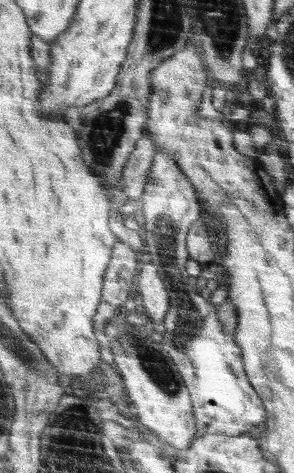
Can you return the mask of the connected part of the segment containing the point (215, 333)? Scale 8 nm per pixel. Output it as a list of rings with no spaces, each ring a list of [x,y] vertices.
[[[159,152],[147,188],[149,190],[141,198],[147,249],[172,295],[172,309],[164,322],[168,331],[163,334],[162,343],[192,392],[199,434],[227,433],[233,436],[249,433],[269,418],[264,399],[245,371],[244,351],[237,343],[237,336],[225,333],[225,325],[218,314],[219,305],[213,305],[201,296],[197,286],[189,284],[192,274],[189,274],[188,264],[192,258],[188,236],[203,212],[196,186],[174,158]]]

